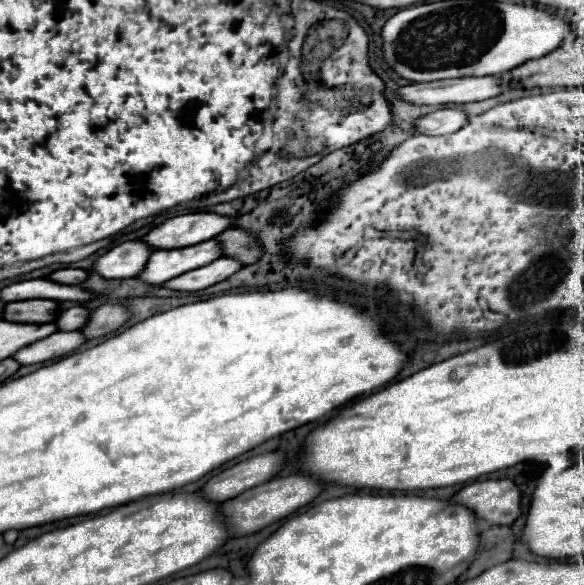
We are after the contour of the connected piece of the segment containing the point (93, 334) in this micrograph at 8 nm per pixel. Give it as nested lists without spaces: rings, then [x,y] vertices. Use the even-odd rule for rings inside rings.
[[[106,302],[90,314],[90,320],[86,328],[82,328],[82,332],[88,338],[102,338],[116,332],[120,326],[124,326],[130,320],[130,316],[132,316],[132,310],[128,306]]]

